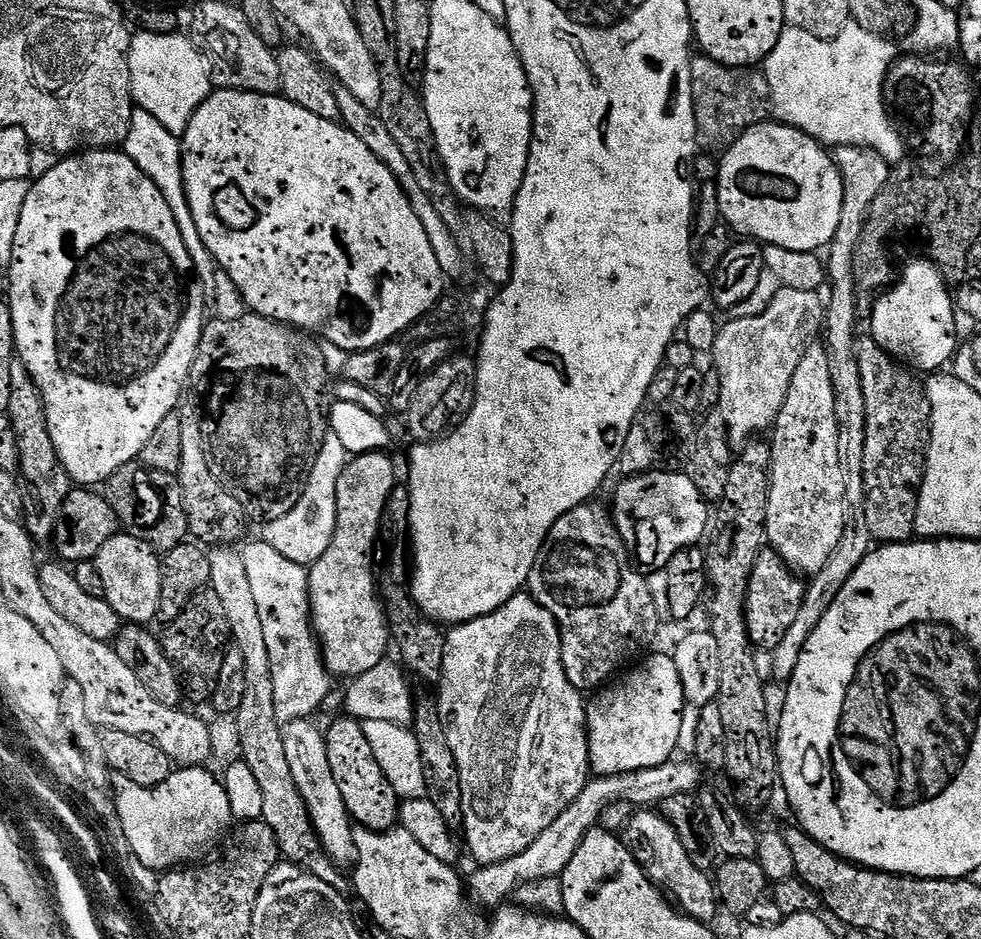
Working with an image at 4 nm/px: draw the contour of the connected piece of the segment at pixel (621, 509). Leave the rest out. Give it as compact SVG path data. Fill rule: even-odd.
M653 470L621 481L610 511L633 565L644 570L664 569L678 550L697 547L705 539L710 504L686 474Z

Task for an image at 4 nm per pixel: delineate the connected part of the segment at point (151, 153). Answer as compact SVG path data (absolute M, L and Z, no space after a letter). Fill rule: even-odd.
M133 107L130 130L122 150L136 163L138 170L142 170L142 174L146 174L146 178L150 178L154 186L158 186L162 198L166 198L166 206L170 206L170 214L174 214L174 222L178 222L178 234L182 234L182 242L186 242L186 250L190 250L192 261L211 261L210 250L206 250L206 242L202 242L202 234L198 234L198 226L194 226L194 214L190 214L190 202L186 198L184 171L180 161L182 144L178 137L170 134L170 130L166 130L166 126L162 126L162 122L154 118L154 114Z

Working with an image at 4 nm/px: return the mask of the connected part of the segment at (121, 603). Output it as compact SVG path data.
M117 534L96 555L94 567L100 579L99 591L108 605L129 624L151 625L157 619L162 594L161 557L151 544L127 534Z

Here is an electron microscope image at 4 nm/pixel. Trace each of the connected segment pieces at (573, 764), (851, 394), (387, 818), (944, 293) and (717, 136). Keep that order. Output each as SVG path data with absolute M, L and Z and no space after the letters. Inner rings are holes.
M521 594L510 598L498 610L486 614L482 618L474 618L465 624L457 624L447 633L444 641L444 665L438 685L438 703L442 726L446 730L446 742L450 742L450 750L454 750L454 758L458 766L458 774L462 782L462 829L466 848L472 851L472 856L477 865L497 864L503 860L514 858L550 826L578 798L578 794L584 789L584 785L590 779L590 765L588 762L588 729L586 727L586 700L582 693L566 678L566 670L562 666L562 642L560 641L560 626L557 624L554 614L546 610L531 594Z
M842 146L835 149L834 159L842 178L842 218L838 218L838 230L834 234L832 243L826 249L826 255L828 255L828 258L826 256L826 271L830 286L832 284L832 301L829 299L826 304L824 328L826 329L826 336L828 332L826 347L830 358L830 378L834 382L834 394L836 395L836 417L838 418L838 430L840 431L840 465L844 467L844 481L846 482L846 494L844 495L846 515L842 538L838 541L838 546L834 546L834 554L830 554L830 562L826 562L826 566L822 566L822 570L818 570L816 575L807 581L802 606L798 610L798 615L794 617L794 623L790 625L790 630L786 630L786 634L782 634L782 642L778 642L776 649L770 653L772 676L776 680L781 680L781 682L791 680L794 674L794 666L798 666L798 658L802 658L802 654L806 650L806 642L810 642L810 634L814 634L814 626L818 626L818 622L822 622L826 610L830 610L830 606L834 606L834 598L838 598L842 586L846 586L850 574L854 574L854 570L858 570L860 563L868 557L868 553L874 547L870 526L866 526L866 502L864 501L866 402L862 398L862 374L858 374L858 358L856 357L856 341L858 339L856 316L858 317L858 309L856 307L856 283L852 271L854 270L854 254L864 233L864 224L868 220L868 212L874 206L874 198L878 198L878 194L882 194L882 186L886 186L892 168L884 161L882 154L858 146Z
M351 718L343 719L334 721L324 732L326 758L330 758L334 782L338 782L338 790L349 817L359 827L368 828L371 832L386 832L389 828L397 827L402 801L394 786L390 786L386 774L382 774L382 766L378 766L370 750L370 742L366 742L363 723Z
M927 258L912 260L904 268L904 277L897 279L883 294L877 295L870 313L872 339L897 362L917 373L936 374L943 364L953 363L957 353L954 296L939 268Z
M696 54L690 66L692 109L696 119L696 143L705 153L723 154L746 130L765 123L773 115L770 82L755 67L731 68Z

